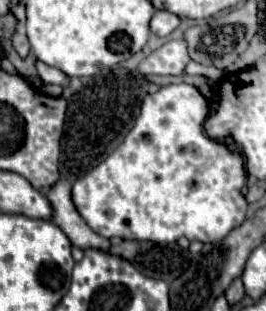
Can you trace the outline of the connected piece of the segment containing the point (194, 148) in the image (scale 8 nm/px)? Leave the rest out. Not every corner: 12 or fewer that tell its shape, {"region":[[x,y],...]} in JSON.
{"region":[[190,83],[72,185],[102,237],[224,239],[244,159]]}

